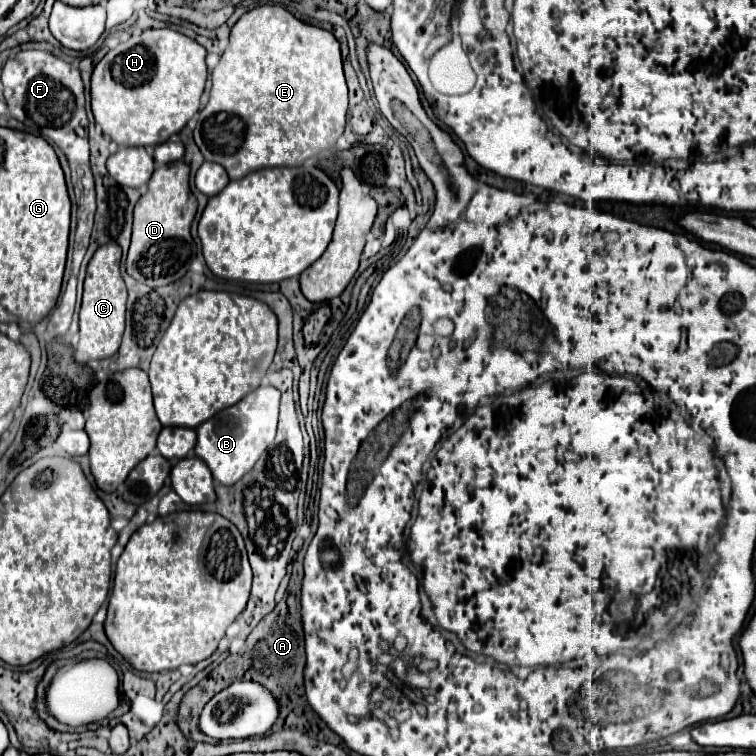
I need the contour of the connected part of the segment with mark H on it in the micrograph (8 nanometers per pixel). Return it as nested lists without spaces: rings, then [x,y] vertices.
[[[152,28],[134,34],[130,40],[112,48],[94,68],[90,96],[96,124],[118,146],[158,146],[166,142],[172,134],[178,134],[200,108],[200,98],[208,78],[204,58],[206,58],[204,46],[176,30]]]

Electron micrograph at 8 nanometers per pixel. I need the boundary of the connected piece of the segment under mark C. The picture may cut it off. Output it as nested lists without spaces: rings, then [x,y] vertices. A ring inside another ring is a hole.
[[[110,242],[100,246],[88,264],[82,308],[80,308],[80,342],[74,352],[74,358],[80,364],[86,364],[90,360],[110,358],[120,348],[128,297],[124,280],[120,276],[120,256],[122,256],[120,246]]]

